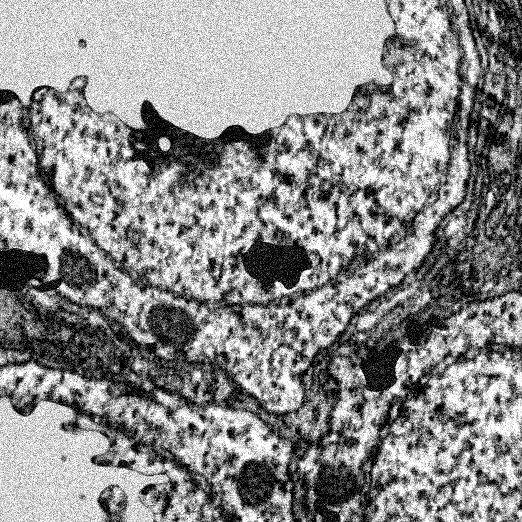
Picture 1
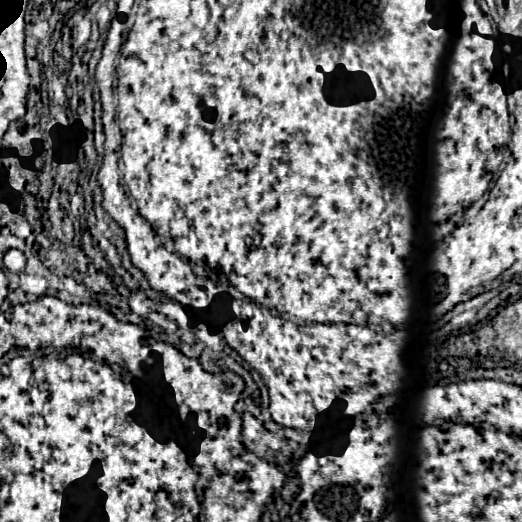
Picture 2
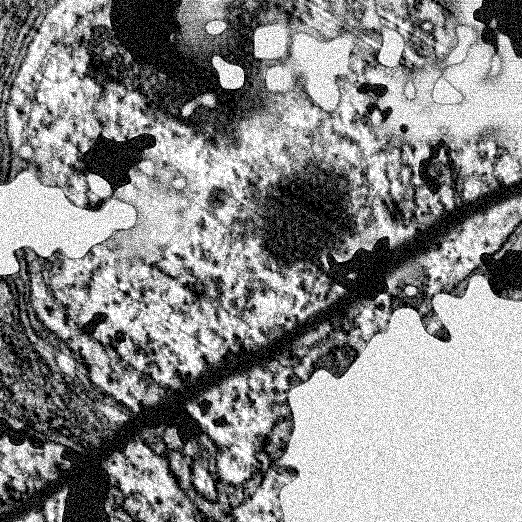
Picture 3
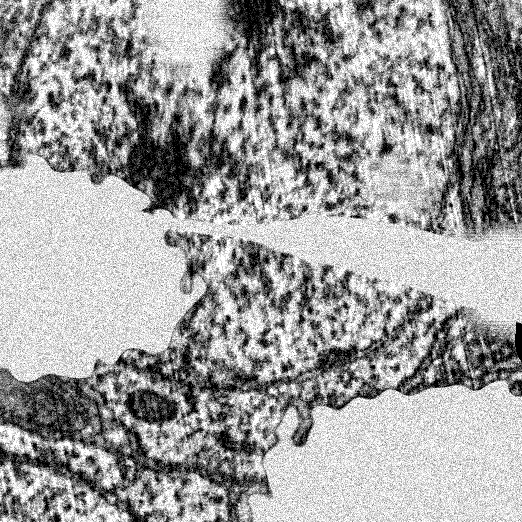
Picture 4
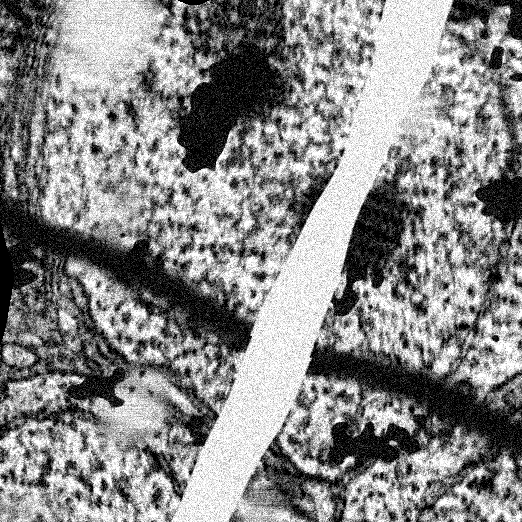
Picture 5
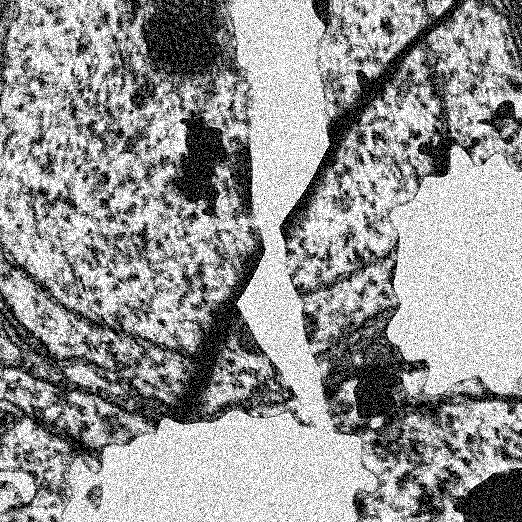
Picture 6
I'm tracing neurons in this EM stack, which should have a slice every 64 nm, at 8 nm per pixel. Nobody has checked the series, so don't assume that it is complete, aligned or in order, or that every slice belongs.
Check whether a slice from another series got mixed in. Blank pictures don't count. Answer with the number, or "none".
none

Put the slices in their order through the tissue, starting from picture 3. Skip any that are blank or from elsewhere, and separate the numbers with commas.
3, 1, 2, 6, 5, 4

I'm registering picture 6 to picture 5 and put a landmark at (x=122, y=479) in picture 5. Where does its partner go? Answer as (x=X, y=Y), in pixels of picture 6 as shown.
(x=36, y=460)

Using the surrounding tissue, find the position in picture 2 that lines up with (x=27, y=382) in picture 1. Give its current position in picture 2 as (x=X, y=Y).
(x=486, y=402)

